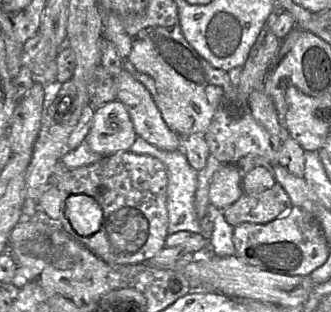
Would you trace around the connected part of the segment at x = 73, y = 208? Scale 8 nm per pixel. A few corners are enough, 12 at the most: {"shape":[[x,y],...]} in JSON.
{"shape":[[70,195],[66,215],[81,235],[95,233],[102,209],[90,196]]}

